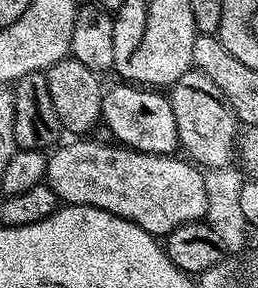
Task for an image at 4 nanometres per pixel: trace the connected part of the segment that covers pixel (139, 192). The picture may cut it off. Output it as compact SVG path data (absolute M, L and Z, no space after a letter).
M72 141L76 143L65 142L63 145L57 146L55 150L47 156L47 176L46 182L49 187L54 189L54 193L65 204L74 207L97 207L106 213L114 213L118 217L122 217L126 221L130 221L134 225L138 225L143 231L148 231L154 237L167 237L168 234L174 229L178 229L187 223L195 223L203 220L208 211L206 185L204 184L204 176L199 166L193 165L187 158L179 157L175 154L170 155L147 155L141 151L134 151L131 147L123 145L113 145L108 143L84 143L88 141Z

